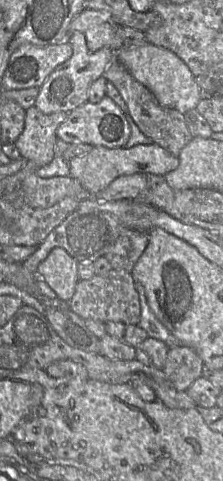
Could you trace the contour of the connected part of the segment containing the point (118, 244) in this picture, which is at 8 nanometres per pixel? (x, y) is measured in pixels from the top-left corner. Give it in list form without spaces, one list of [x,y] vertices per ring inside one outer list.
[[[123,229],[111,249],[104,255],[113,269],[132,272],[149,242],[149,233]]]

